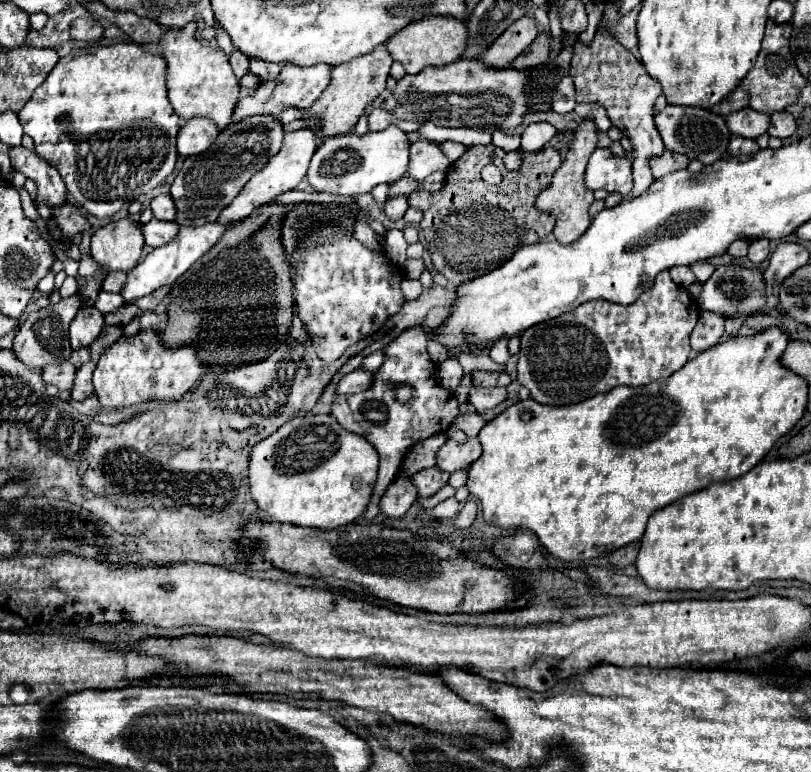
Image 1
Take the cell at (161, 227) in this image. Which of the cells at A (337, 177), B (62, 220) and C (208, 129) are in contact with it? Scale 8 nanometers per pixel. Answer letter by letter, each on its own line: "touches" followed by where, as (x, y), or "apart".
A: apart
B: apart
C: apart

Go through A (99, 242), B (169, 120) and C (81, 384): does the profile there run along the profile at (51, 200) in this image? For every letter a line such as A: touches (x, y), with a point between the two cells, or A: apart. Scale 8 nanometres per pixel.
A: apart
B: touches (56, 170)
C: apart

